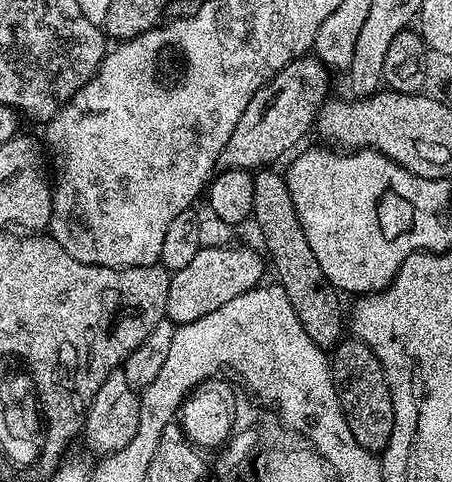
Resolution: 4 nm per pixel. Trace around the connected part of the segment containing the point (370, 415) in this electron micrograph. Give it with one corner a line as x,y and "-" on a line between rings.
354,336
344,337
330,351
331,375
335,391
341,404
341,412
345,416
347,430
353,432
357,444
363,450
382,452
386,450
393,436
393,400
387,377
383,371
381,360
369,348
369,344

